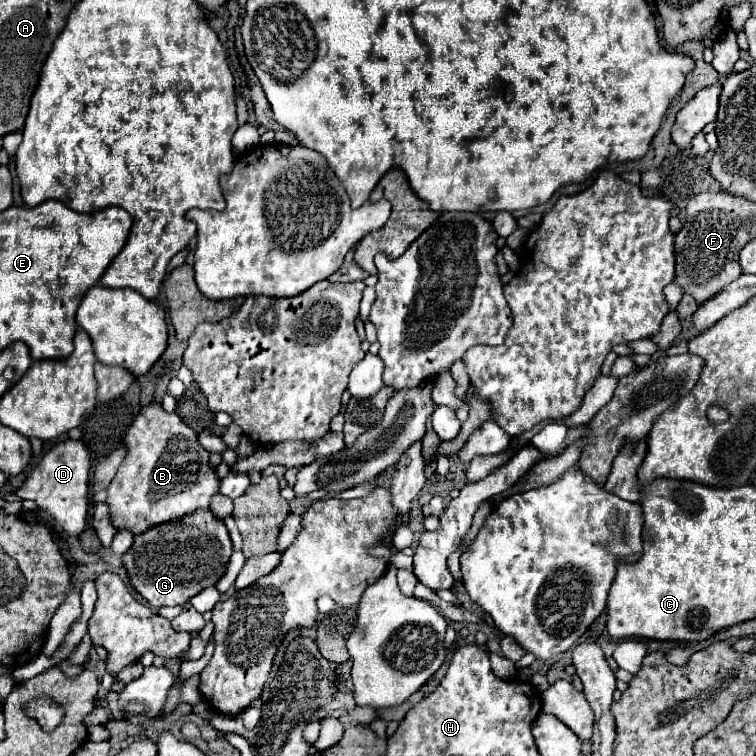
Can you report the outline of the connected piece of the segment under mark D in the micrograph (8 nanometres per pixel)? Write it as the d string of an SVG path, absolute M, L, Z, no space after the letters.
M61 441L53 445L35 469L25 477L23 485L15 491L19 499L31 499L39 509L47 511L69 535L79 535L87 523L89 511L89 469L91 457L81 441Z

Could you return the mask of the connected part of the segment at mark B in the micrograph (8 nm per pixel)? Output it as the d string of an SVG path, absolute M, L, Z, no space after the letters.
M151 403L141 409L133 425L129 427L123 447L127 451L121 467L117 469L117 475L113 477L111 485L107 487L107 507L111 523L117 531L127 529L133 535L139 535L147 531L149 527L155 527L159 523L167 523L171 519L181 519L197 509L209 509L209 503L213 495L219 493L221 479L217 475L217 469L209 463L209 451L201 447L197 433L175 413L165 411L161 403Z

